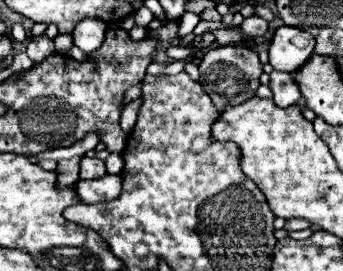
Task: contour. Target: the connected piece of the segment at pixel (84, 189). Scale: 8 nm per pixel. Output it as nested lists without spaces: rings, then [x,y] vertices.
[[[104,175],[100,179],[92,181],[76,181],[74,189],[84,203],[100,203],[100,201],[112,201],[120,195],[122,177],[120,175]]]

